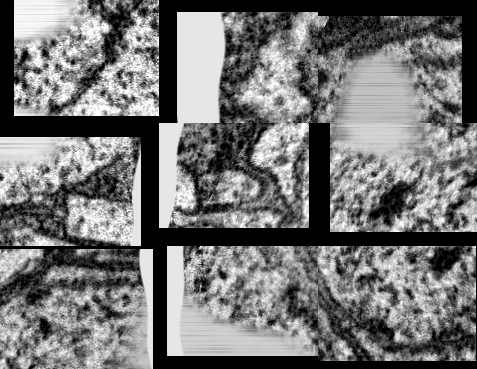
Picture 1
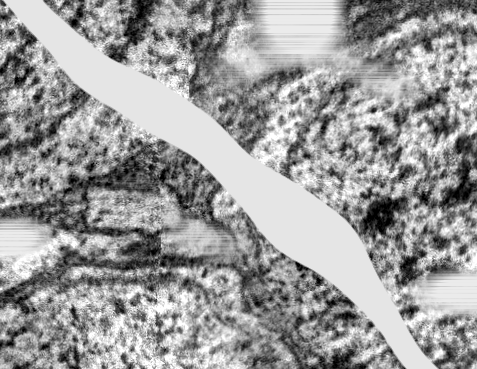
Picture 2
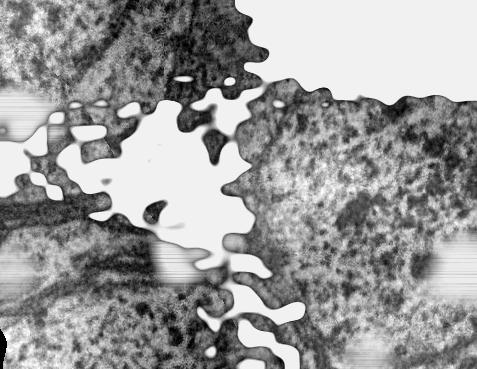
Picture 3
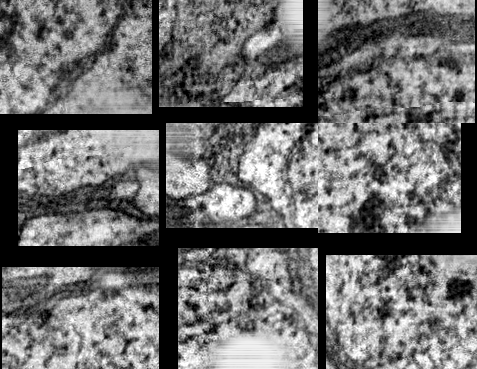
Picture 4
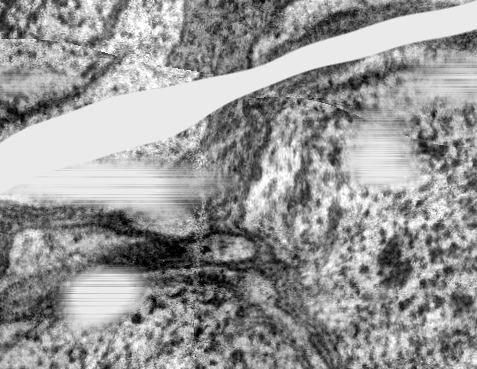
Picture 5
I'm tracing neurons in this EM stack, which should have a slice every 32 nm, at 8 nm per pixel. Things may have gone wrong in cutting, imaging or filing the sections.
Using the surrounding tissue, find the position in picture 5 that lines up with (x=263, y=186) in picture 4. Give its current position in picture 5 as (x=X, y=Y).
(x=271, y=237)

